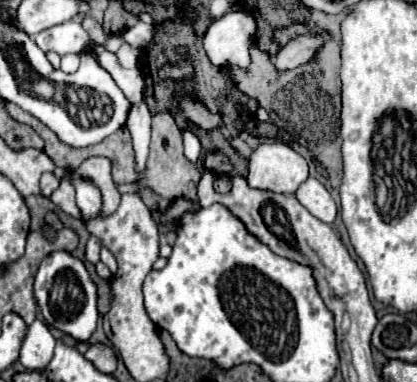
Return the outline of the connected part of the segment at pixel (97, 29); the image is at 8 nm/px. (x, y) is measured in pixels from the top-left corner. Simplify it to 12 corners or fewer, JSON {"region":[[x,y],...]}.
{"region":[[85,17],[81,25],[93,41],[107,41],[103,25],[93,17]]}

